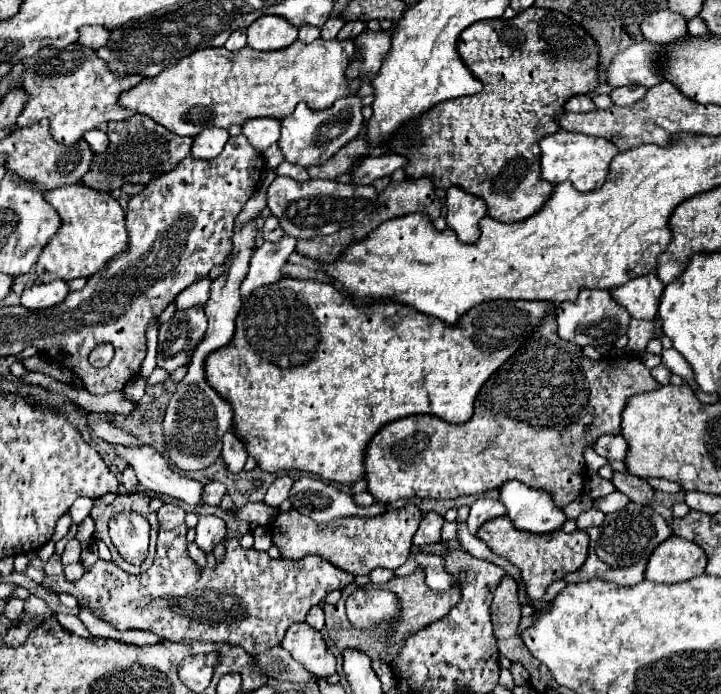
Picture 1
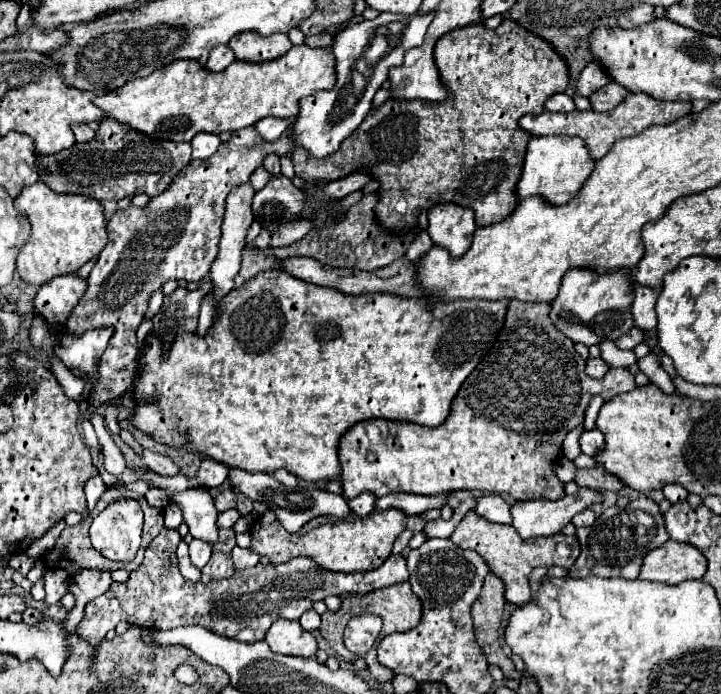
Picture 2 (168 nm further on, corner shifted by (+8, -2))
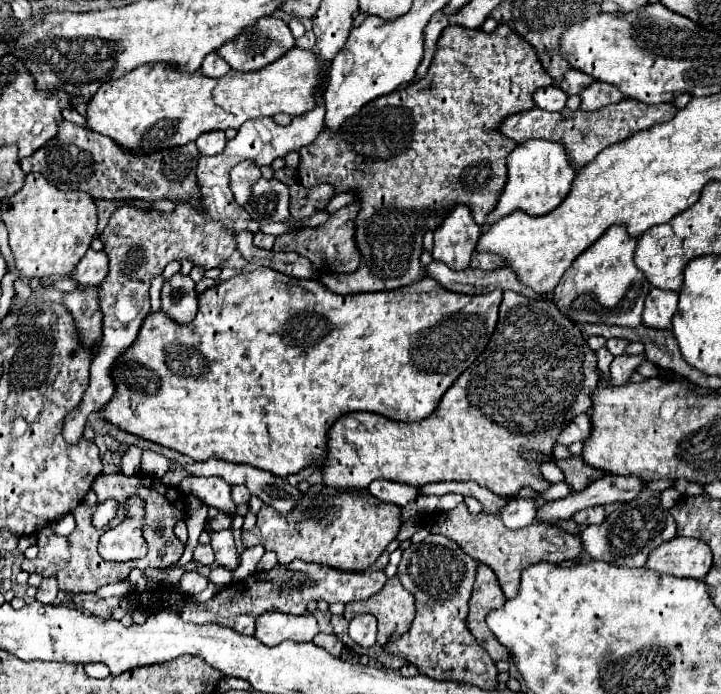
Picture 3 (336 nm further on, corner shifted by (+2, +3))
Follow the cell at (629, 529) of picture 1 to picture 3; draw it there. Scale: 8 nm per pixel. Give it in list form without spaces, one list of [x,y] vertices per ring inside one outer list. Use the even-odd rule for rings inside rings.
[[[637,497],[627,503],[619,503],[617,509],[607,515],[601,525],[589,525],[583,533],[583,549],[591,559],[601,559],[611,565],[639,569],[645,565],[647,555],[665,541],[671,541],[677,535],[677,525],[671,513],[661,505],[657,497]]]

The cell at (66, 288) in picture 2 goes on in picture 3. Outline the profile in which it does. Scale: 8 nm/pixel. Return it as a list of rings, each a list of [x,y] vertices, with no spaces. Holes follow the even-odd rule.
[[[89,249],[89,253],[85,253],[85,257],[71,271],[71,279],[77,283],[77,289],[99,287],[107,275],[107,261],[109,259],[103,251]]]

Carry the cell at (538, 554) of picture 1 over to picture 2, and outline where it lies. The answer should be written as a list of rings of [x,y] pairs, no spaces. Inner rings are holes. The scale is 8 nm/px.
[[[469,510],[463,520],[457,524],[457,528],[451,534],[451,542],[455,546],[461,546],[465,550],[475,550],[489,566],[491,572],[495,572],[503,584],[505,584],[505,600],[523,606],[525,602],[531,600],[531,588],[529,588],[529,574],[535,566],[563,566],[571,568],[575,560],[579,558],[579,542],[575,536],[565,536],[565,534],[553,534],[545,538],[529,538],[523,540],[513,526],[503,526],[503,524],[493,524],[487,522],[485,518],[477,516],[475,510]]]

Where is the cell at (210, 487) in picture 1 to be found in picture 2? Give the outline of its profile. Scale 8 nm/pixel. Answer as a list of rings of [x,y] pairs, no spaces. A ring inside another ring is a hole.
[[[225,490],[225,492],[221,492],[221,494],[217,496],[215,506],[217,506],[219,512],[223,512],[223,510],[229,510],[229,508],[235,508],[235,502],[237,502],[235,492],[233,492],[233,490]]]

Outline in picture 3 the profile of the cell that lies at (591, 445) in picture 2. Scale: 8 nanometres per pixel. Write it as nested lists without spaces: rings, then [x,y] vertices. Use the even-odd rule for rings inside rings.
[[[583,413],[583,415],[575,417],[575,419],[563,429],[563,433],[557,437],[557,443],[569,447],[571,443],[575,443],[575,441],[585,441],[585,439],[589,439],[589,435],[591,435],[591,421],[589,421],[589,415]]]

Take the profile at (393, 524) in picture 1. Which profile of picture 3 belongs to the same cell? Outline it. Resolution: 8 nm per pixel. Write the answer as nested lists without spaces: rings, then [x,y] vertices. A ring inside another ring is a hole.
[[[313,485],[311,491],[299,501],[293,515],[279,515],[273,507],[263,507],[257,513],[257,525],[251,531],[243,531],[243,545],[255,547],[263,545],[265,551],[275,551],[279,563],[291,563],[293,559],[301,559],[307,563],[321,563],[327,567],[343,569],[343,571],[365,571],[371,567],[377,557],[387,549],[387,545],[397,537],[401,529],[401,507],[393,503],[383,503],[369,495],[367,489],[357,491],[341,491],[329,485]]]

